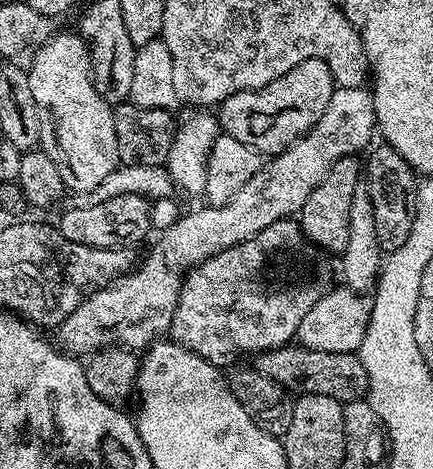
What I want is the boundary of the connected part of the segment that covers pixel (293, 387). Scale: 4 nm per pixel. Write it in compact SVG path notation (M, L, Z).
M285 346L261 352L255 360L257 372L278 382L292 394L326 394L326 398L341 402L363 400L368 394L366 366L362 366L359 355L355 352L323 352L299 346Z

